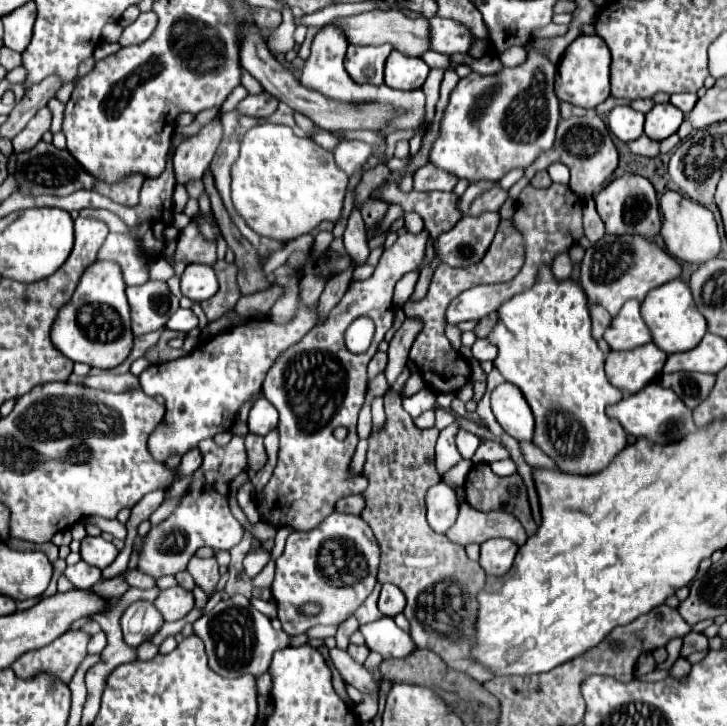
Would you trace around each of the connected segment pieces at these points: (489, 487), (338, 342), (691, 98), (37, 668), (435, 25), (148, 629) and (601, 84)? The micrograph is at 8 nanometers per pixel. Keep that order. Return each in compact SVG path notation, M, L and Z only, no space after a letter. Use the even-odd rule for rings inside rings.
M485 462L475 464L465 480L465 500L475 510L481 510L481 512L491 512L491 510L511 512L523 524L527 536L533 536L537 532L537 524L533 522L529 500L527 500L527 488L519 474L499 478L497 474L493 474L489 464ZM509 484L519 486L521 492L517 498L511 498L507 494Z
M423 230L419 234L409 234L409 232L401 234L393 246L385 248L373 276L367 280L351 280L347 286L347 292L343 294L341 302L331 310L327 320L323 324L313 326L297 344L283 350L277 356L277 360L273 362L273 366L269 368L261 390L263 390L263 396L279 412L277 430L279 430L281 446L279 446L279 460L277 460L275 472L263 490L265 500L259 508L263 522L273 524L273 526L293 526L295 530L311 530L327 514L333 512L333 506L339 498L349 496L349 494L359 494L361 490L365 490L367 480L363 476L349 476L349 462L351 462L351 456L353 456L355 446L359 442L355 426L357 426L357 416L359 416L359 410L365 402L365 392L367 392L367 364L375 356L377 346L381 344L385 332L393 324L391 298L393 298L395 282L403 274L417 270L417 266L423 260L425 246L427 246L427 230ZM361 314L369 314L369 318L375 320L375 338L371 342L371 348L365 354L351 354L343 344L343 330L353 322L353 318L357 318ZM337 426L345 426L349 430L345 440L337 440L333 436L333 430Z
M673 94L671 96L671 104L677 106L685 114L689 114L693 110L695 102L697 102L697 94Z
M83 630L65 632L51 644L23 654L11 664L11 668L19 678L31 680L37 674L51 674L59 678L63 684L69 684L83 658L89 654L89 640L91 634Z
M431 18L429 20L431 28L429 28L429 48L441 54L453 54L453 52L467 52L473 36L469 34L469 30L459 24L459 22L451 22L445 18Z
M137 600L121 616L123 638L129 646L137 648L141 642L145 642L147 636L155 634L163 626L163 622L165 620L153 602Z
M581 34L567 46L559 62L559 76L557 76L559 82L555 82L557 96L581 108L599 106L609 96L609 70L611 70L609 64L611 64L611 54L603 38L599 38L597 34L591 34L591 36Z

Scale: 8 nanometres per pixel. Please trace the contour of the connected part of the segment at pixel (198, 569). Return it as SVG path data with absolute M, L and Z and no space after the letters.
M211 556L211 558L201 558L197 562L189 562L187 566L187 572L195 578L195 582L207 592L211 594L211 590L217 586L219 582L219 564L217 564L217 558Z

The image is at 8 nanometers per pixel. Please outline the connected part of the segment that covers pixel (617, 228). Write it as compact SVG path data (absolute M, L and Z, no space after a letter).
M625 174L613 180L595 196L597 212L605 224L607 234L623 236L623 234L639 234L647 240L653 240L661 232L661 212L659 212L659 196L653 184L637 174Z

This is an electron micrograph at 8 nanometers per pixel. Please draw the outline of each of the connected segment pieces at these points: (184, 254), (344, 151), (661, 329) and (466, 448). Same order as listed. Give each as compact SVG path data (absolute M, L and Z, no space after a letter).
M191 220L189 226L185 226L179 234L175 260L187 260L189 264L201 262L201 264L215 264L217 260L217 246L209 238L203 238L203 232L199 230L199 222Z
M343 140L335 146L333 156L339 170L343 170L347 176L353 176L363 170L363 164L371 156L371 146L359 140Z
M675 278L667 284L661 284L655 290L651 290L641 304L641 316L653 334L653 342L667 354L687 352L687 350L695 348L707 332L705 318L693 304L691 290L689 290L687 282L683 282L681 278Z
M459 428L455 440L457 440L457 448L459 448L459 452L463 454L463 458L471 460L473 454L475 454L475 450L477 450L477 446L479 446L479 438L477 438L475 434Z

